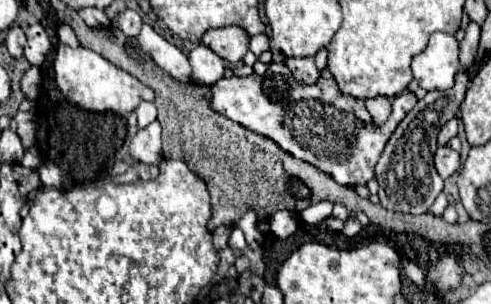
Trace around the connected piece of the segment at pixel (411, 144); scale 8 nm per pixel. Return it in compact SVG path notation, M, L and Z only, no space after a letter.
M459 73L455 85L449 91L429 91L421 101L417 101L417 105L393 131L375 165L375 179L379 181L379 199L385 209L421 215L429 211L435 197L443 191L443 179L433 167L433 155L437 151L437 133L441 121L447 123L451 117L455 117L461 101L465 99L467 83L467 73Z

